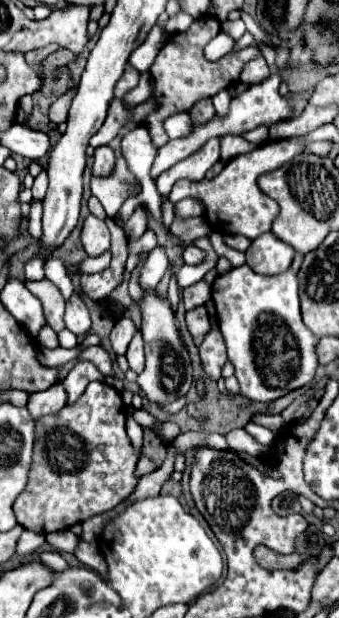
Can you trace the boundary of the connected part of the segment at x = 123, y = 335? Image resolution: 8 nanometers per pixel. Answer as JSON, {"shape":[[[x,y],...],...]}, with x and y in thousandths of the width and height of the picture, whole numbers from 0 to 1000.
{"shape":[[[351,515],[345,521],[339,521],[339,531],[327,534],[327,560],[333,560],[333,570],[345,573],[345,576],[363,576],[369,570],[375,570],[375,560],[381,560],[381,553],[386,553],[386,547],[392,547],[392,540],[398,540],[398,524],[381,518],[381,515]]]}

